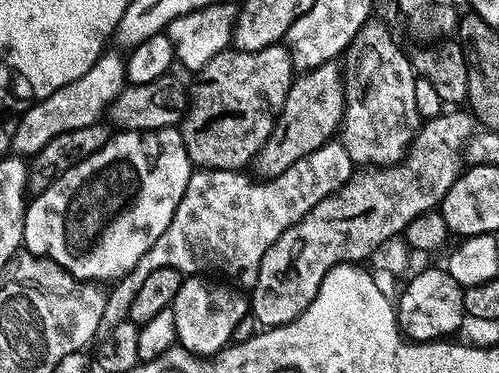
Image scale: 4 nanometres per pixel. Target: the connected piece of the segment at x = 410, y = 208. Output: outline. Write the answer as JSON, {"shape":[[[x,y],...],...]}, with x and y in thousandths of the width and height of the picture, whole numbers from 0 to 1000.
{"shape":[[[908,292],[902,298],[908,298],[902,308],[898,308],[898,303],[886,303],[872,311],[868,319],[854,319],[846,327],[836,359],[828,367],[826,383],[820,386],[820,402],[812,424],[806,426],[804,434],[776,448],[717,456],[689,501],[669,512],[665,523],[659,523],[647,539],[639,539],[639,550],[631,550],[623,563],[619,563],[619,568],[615,568],[597,598],[587,598],[579,611],[575,611],[569,625],[563,627],[551,649],[547,649],[543,668],[535,668],[535,678],[527,678],[527,700],[519,710],[515,751],[511,753],[507,772],[503,772],[503,845],[505,853],[511,850],[519,863],[523,863],[521,874],[525,879],[537,882],[543,877],[565,877],[567,869],[581,866],[583,861],[597,855],[599,847],[615,828],[615,818],[623,818],[623,807],[631,796],[631,786],[639,786],[639,764],[647,753],[651,735],[655,735],[655,729],[659,729],[671,710],[679,710],[681,705],[721,708],[725,700],[737,697],[762,662],[770,657],[772,649],[776,649],[778,641],[798,638],[798,633],[810,622],[818,601],[832,592],[832,587],[852,566],[882,558],[888,528],[896,512],[904,507],[908,488],[928,456],[928,408],[932,402],[932,386],[938,383],[952,349],[952,322],[938,295]]]}

